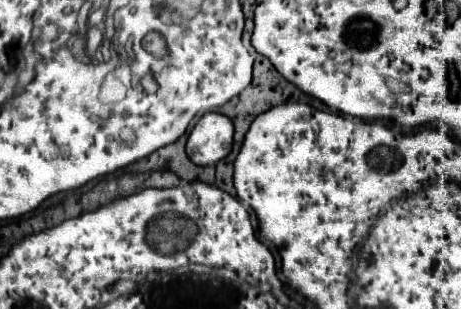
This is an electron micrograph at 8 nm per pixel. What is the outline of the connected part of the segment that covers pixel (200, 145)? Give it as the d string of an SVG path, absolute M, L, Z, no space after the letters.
M205 113L189 133L187 157L195 165L215 165L231 153L233 123L221 113Z

